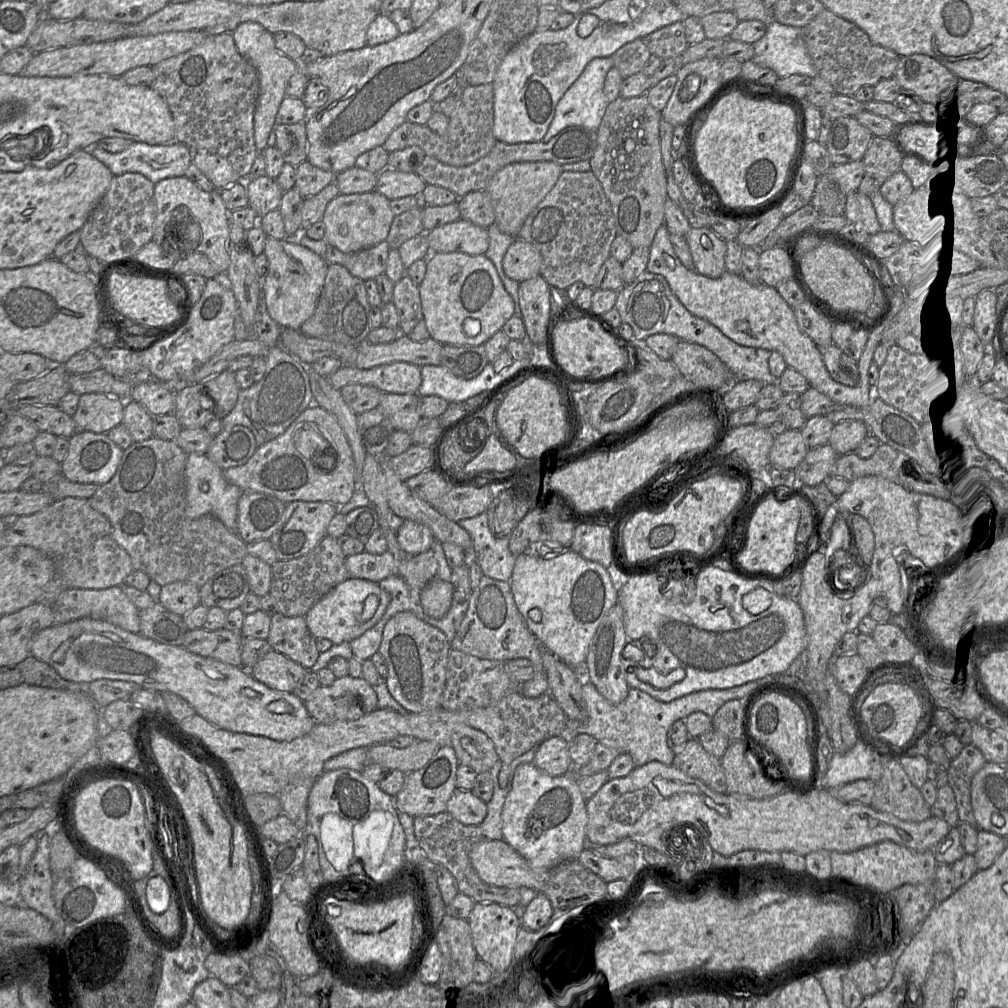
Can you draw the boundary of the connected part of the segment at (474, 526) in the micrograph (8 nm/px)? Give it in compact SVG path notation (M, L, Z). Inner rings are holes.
M486 511L457 524L471 537L476 562L482 574L495 580L509 582L515 558L509 550L510 537L496 538L488 527Z

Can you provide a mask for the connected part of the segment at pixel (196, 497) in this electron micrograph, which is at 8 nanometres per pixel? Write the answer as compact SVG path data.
M192 452L187 455L185 478L185 515L190 519L196 519L210 514L216 516L231 531L237 532L238 501L243 491L225 479L223 470L206 454Z

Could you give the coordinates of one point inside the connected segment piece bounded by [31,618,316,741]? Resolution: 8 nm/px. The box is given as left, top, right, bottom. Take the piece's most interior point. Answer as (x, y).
(83, 650)

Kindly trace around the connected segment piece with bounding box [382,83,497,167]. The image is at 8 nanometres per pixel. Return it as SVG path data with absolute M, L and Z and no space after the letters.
M493 84L477 86L467 85L462 93L460 103L449 117L447 131L438 135L427 125L405 121L392 131L382 145L388 153L411 146L420 147L426 155L450 166L467 166L487 155L496 143L493 135L494 124L494 90Z

